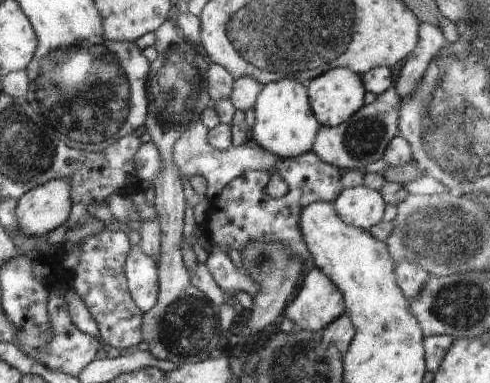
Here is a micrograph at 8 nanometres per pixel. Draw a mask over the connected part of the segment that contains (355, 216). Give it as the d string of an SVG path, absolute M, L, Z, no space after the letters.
M363 185L343 189L333 201L333 206L346 225L368 231L381 222L386 203L379 191Z

